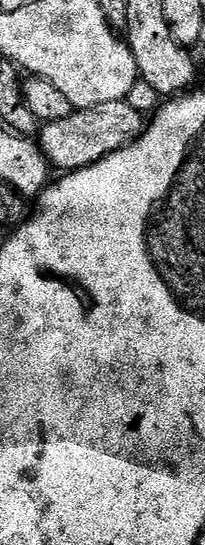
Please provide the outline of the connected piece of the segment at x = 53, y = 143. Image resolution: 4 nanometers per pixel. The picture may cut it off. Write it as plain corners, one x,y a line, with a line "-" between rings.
106,101
106,105
73,109
66,117
62,117
62,121
44,123
38,131
40,151
60,173
80,171
110,153
121,151
135,143
146,126
146,119
140,116
139,109
130,104
128,101

